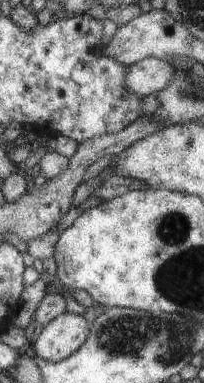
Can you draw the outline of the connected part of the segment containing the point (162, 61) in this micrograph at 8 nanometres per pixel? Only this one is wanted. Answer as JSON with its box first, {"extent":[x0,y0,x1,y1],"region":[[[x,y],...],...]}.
{"extent":[125,58,174,99],"region":[[[143,58],[126,68],[125,91],[140,99],[161,91],[174,74],[174,65],[167,58]]]}

